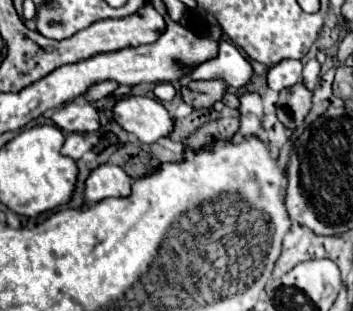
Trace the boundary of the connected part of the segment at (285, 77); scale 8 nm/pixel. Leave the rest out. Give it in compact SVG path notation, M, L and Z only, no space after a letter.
M284 59L268 71L268 87L282 91L302 81L302 63L296 59Z

